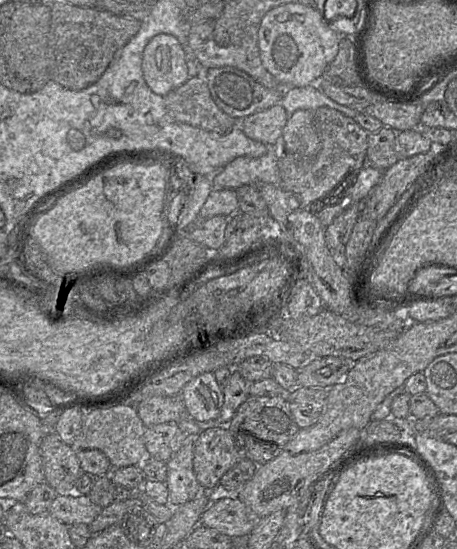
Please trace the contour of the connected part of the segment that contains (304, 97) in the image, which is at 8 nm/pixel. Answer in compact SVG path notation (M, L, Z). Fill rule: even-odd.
M317 84L304 87L285 87L280 104L288 114L288 118L296 110L317 110L320 107L328 107L337 110L347 117L355 118L358 111L337 102L326 96Z

